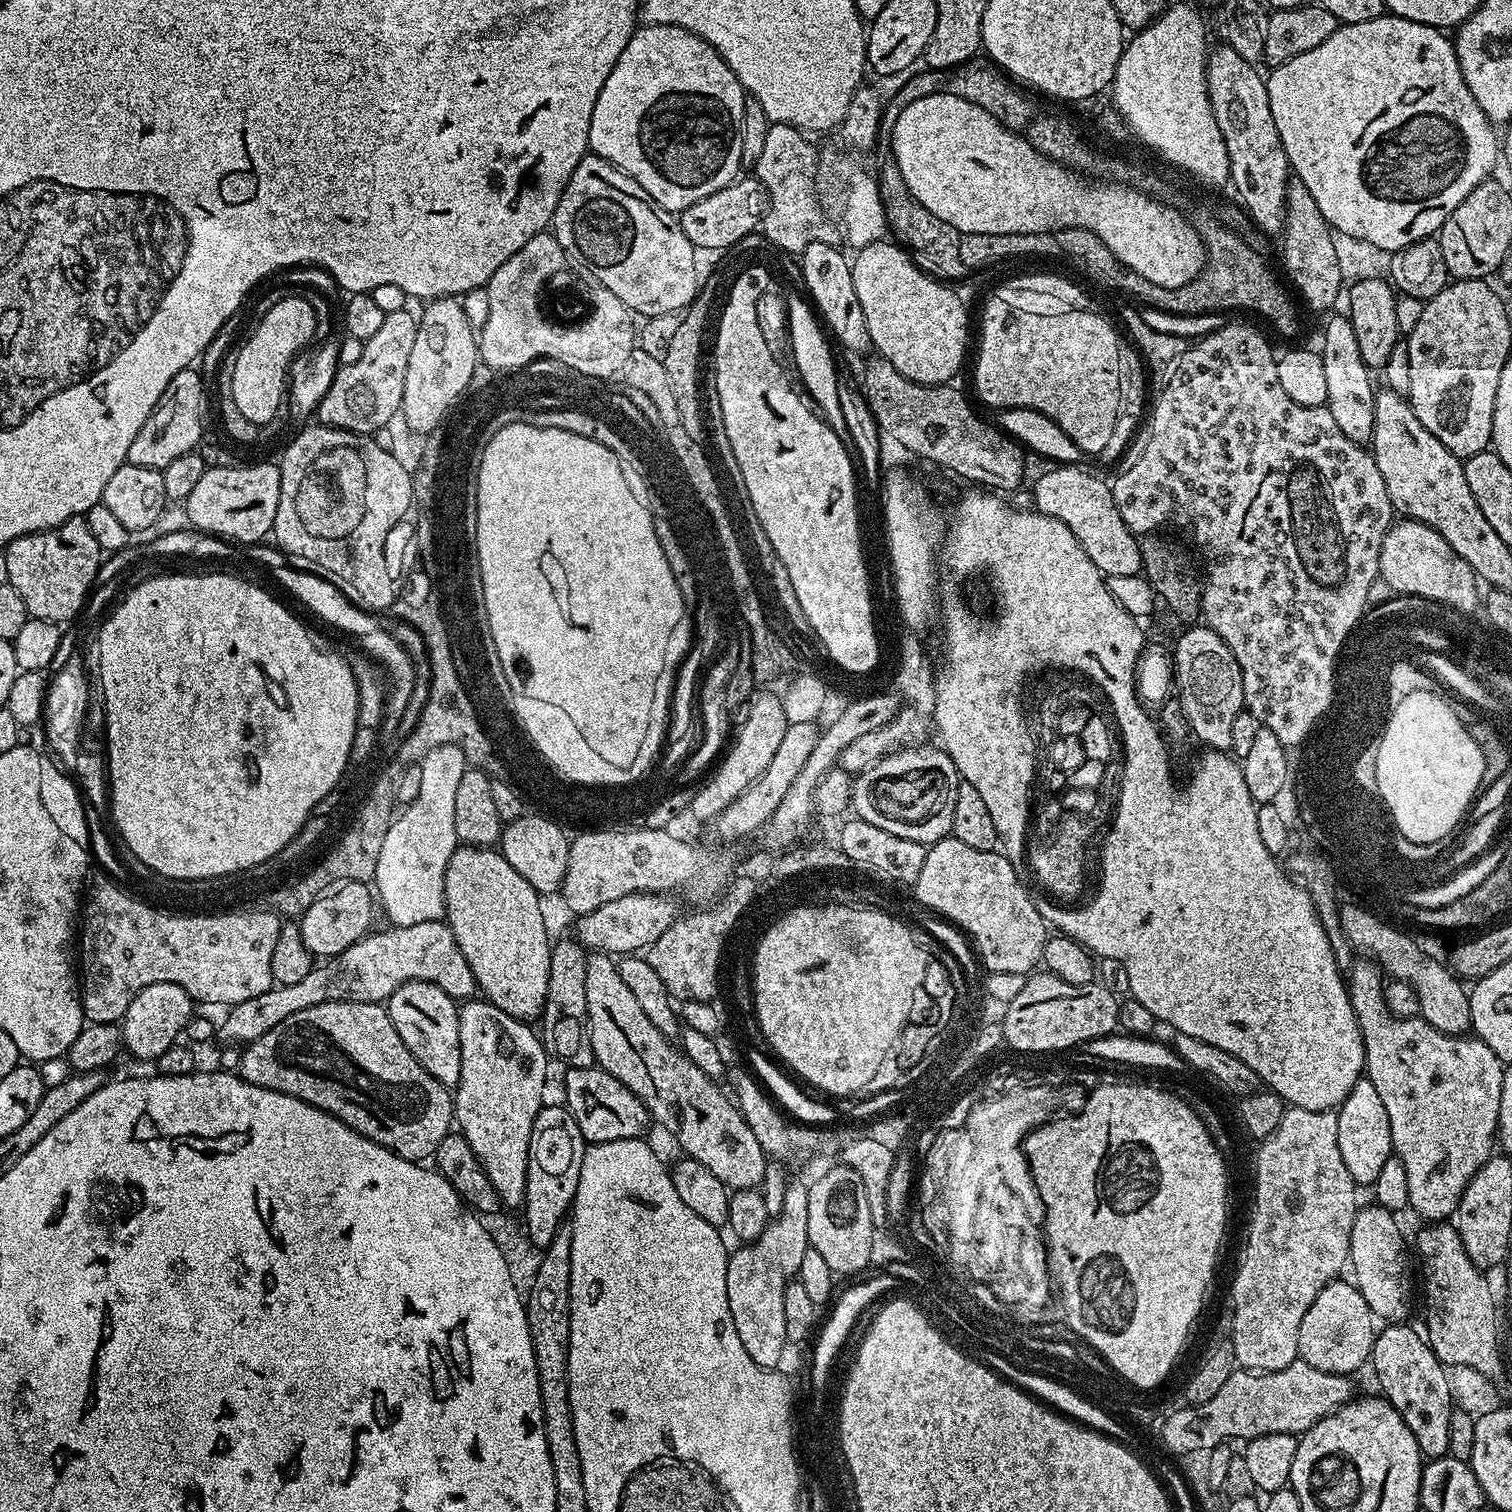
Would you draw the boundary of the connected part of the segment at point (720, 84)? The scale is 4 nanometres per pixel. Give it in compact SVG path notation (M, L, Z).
M650 24L637 27L626 50L622 50L622 58L618 58L614 70L610 70L610 78L606 78L606 86L602 86L602 94L598 94L598 102L594 106L594 118L590 118L588 146L591 155L600 156L614 167L622 169L630 178L634 178L634 182L638 182L638 186L642 186L642 190L646 190L646 194L650 194L650 198L654 198L654 202L658 202L658 206L662 206L667 212L682 213L690 206L694 206L694 202L722 190L737 179L738 173L741 171L742 110L745 95L744 88L738 82L734 70L730 70L730 66L726 66L726 62L718 54L718 50L714 50L714 46L710 46L710 42L698 38L698 34L685 28L679 28L677 24L674 26Z

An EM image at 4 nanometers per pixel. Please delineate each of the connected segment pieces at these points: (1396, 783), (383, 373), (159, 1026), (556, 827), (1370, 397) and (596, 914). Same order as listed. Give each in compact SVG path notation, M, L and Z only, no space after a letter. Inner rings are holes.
M1439 691L1416 692L1398 702L1380 733L1377 754L1378 790L1391 823L1410 842L1435 846L1459 826L1480 784L1485 783L1484 759L1478 742L1468 733L1468 725L1458 718L1455 707L1448 705L1440 695Z
M405 310L403 312L386 312L382 318L382 326L374 334L374 338L364 341L364 349L362 350L362 358L358 358L358 362L352 363L350 366L340 364L337 372L334 374L333 384L326 391L325 396L320 402L318 409L318 417L320 416L319 423L329 428L341 428L347 432L358 432L361 434L373 434L380 427L386 427L393 423L392 419L397 419L400 412L400 403L402 402L402 382L406 382L406 366L410 363L410 349L414 347L414 334L416 333L417 317L411 316L411 311Z
M154 982L154 986L143 988L132 999L118 1024L126 1052L140 1060L154 1062L181 1039L184 1027L194 1015L192 1007L192 996L186 994L182 986L174 986L174 982Z
M525 814L517 820L509 820L503 825L500 833L498 851L534 886L534 890L541 894L547 892L561 891L564 879L566 878L566 866L568 865L568 845L570 836L567 836L565 829L556 820L547 815L531 816Z
M1347 315L1327 317L1328 325L1324 328L1324 345L1318 348L1322 366L1326 370L1326 390L1328 403L1326 407L1334 414L1334 422L1342 429L1342 434L1361 446L1367 445L1374 430L1374 402L1376 392L1372 388L1373 373L1358 350L1358 337ZM1372 375L1372 376L1371 376Z
M631 892L622 898L614 898L614 902L606 902L606 906L598 906L598 910L579 917L575 921L575 935L585 949L600 954L639 953L662 938L662 934L666 934L669 926L678 919L676 904L672 899L671 895L655 892Z

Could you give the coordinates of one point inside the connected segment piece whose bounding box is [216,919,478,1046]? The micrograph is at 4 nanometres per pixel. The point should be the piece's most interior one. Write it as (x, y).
(370, 971)

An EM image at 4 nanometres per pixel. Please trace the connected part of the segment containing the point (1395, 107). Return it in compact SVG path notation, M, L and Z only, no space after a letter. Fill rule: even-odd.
M1391 14L1353 24L1344 22L1336 27L1330 38L1326 38L1326 42L1314 46L1314 50L1306 50L1306 54L1298 54L1298 58L1290 58L1290 62L1275 65L1269 71L1272 73L1267 73L1270 114L1274 114L1274 126L1278 126L1282 146L1288 155L1289 169L1294 173L1295 179L1301 180L1306 190L1310 190L1329 228L1341 237L1352 235L1390 253L1408 248L1419 240L1435 237L1448 215L1462 202L1462 198L1466 198L1466 194L1470 194L1474 186L1493 175L1492 167L1496 164L1496 156L1498 160L1497 129L1482 110L1482 106L1478 106L1474 94L1470 94L1466 78L1462 78L1462 70L1458 66L1456 45L1449 37L1447 40L1444 36L1447 35L1439 28L1426 26L1422 22L1410 22Z

